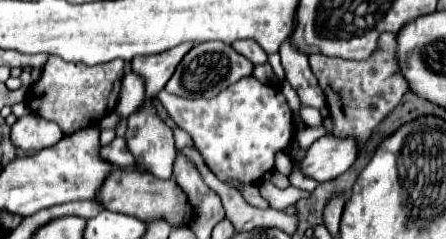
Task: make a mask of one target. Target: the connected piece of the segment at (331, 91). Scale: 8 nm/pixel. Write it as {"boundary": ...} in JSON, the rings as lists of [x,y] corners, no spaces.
{"boundary":[[[392,32],[378,38],[378,50],[374,50],[366,62],[346,62],[342,58],[326,58],[324,54],[310,54],[308,62],[324,90],[330,118],[334,120],[332,134],[336,136],[356,136],[358,142],[366,142],[374,126],[380,124],[408,92],[408,82],[398,72],[396,34]]]}

